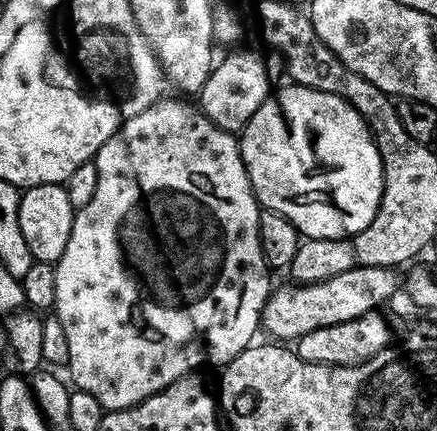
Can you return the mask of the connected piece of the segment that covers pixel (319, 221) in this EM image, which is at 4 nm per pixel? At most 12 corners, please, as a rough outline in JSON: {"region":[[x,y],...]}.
{"region":[[287,84],[238,135],[263,210],[304,239],[369,228],[371,129]]}

